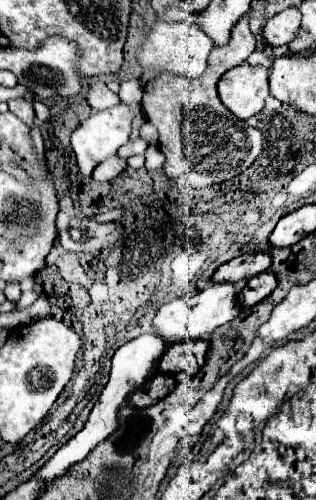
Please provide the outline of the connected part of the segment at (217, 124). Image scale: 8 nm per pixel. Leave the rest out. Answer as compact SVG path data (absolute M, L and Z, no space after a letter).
M249 16L241 18L225 46L215 46L207 58L207 70L197 80L183 80L181 76L161 74L155 82L143 88L141 108L159 130L159 150L165 154L163 172L167 178L189 178L193 188L207 188L233 180L247 166L255 162L261 152L263 134L247 122L233 116L217 96L217 82L221 76L243 64L255 50L255 36L249 30Z

